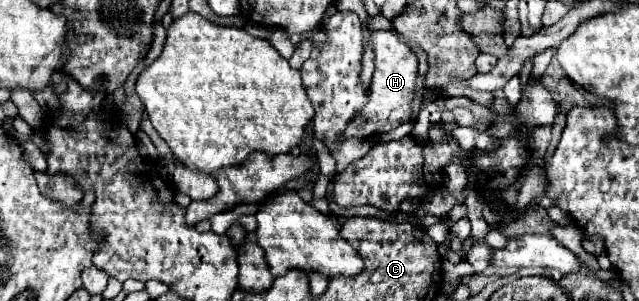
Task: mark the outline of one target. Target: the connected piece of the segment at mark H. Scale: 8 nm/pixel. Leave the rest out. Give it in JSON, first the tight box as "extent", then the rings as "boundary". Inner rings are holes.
{"extent":[342,31,418,139],"boundary":[[[372,31],[370,37],[374,41],[374,53],[376,53],[374,57],[376,71],[370,83],[372,95],[366,109],[358,117],[354,117],[354,121],[350,121],[350,125],[346,127],[346,133],[342,135],[344,139],[350,137],[370,139],[374,135],[388,133],[402,123],[410,123],[416,117],[412,111],[412,99],[416,97],[416,75],[418,75],[416,53],[390,31]]]}

